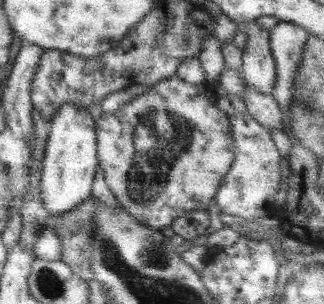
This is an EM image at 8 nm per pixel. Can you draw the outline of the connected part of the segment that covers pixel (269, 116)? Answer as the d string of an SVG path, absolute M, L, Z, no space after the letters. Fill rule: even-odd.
M244 82L244 86L245 94L241 98L247 107L247 112L253 115L253 118L263 128L267 128L269 131L273 129L282 130L283 114L279 111L279 105L277 105L273 96L257 92L254 87L246 85L246 82Z

